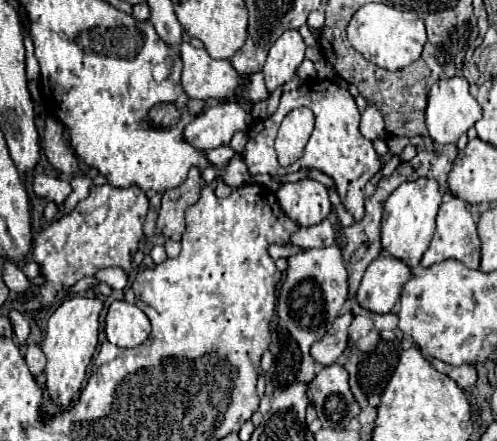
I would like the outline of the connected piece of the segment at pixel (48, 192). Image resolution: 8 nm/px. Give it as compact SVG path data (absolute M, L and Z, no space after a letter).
M38 174L32 180L32 192L36 194L36 198L46 198L60 206L60 204L64 204L64 200L72 192L72 188L62 178L52 178L52 176L44 178L44 174Z

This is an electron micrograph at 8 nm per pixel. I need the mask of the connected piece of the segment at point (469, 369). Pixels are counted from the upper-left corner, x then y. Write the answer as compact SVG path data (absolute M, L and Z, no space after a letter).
M428 358L428 362L442 374L450 376L460 388L470 388L476 382L476 370L470 364L462 364L462 366L448 366L436 358Z

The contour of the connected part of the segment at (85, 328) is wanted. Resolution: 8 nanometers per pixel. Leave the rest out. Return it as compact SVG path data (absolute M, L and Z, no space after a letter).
M70 296L64 300L48 318L46 338L42 342L42 350L46 354L46 390L50 400L66 410L74 396L82 390L82 382L86 378L86 368L96 352L98 344L98 316L102 310L100 298L86 296Z

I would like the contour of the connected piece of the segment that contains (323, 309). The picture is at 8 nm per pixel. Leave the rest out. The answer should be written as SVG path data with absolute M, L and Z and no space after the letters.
M328 246L328 248L312 248L304 250L300 254L294 254L288 258L288 270L284 274L284 280L280 282L278 288L278 302L276 302L276 314L280 322L284 322L286 330L292 334L292 338L298 342L300 352L302 352L302 366L297 376L298 382L312 382L316 376L316 362L310 358L310 346L312 342L320 340L328 326L336 320L340 308L346 302L348 294L348 274L342 264L340 248Z

